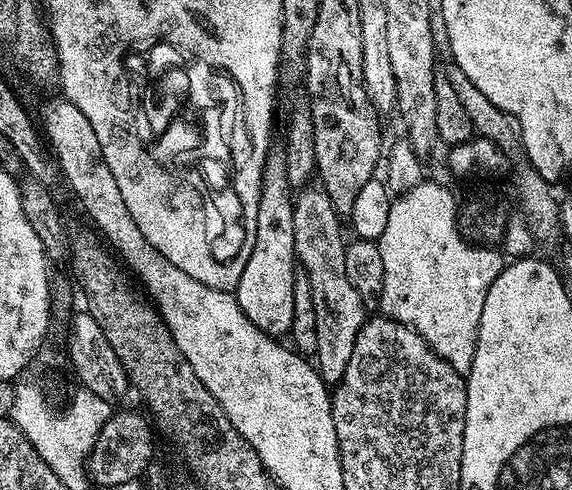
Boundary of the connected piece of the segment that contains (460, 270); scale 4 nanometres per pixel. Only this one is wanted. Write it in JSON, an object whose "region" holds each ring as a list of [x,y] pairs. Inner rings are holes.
{"region":[[[421,181],[405,194],[394,196],[390,205],[385,231],[377,240],[383,266],[383,284],[377,296],[379,307],[383,310],[380,312],[396,319],[398,323],[406,323],[453,370],[466,373],[471,370],[471,361],[475,356],[475,338],[479,332],[485,293],[489,285],[493,285],[496,277],[503,272],[504,256],[498,250],[495,252],[495,249],[472,245],[464,240],[457,226],[455,195],[439,183]]]}

